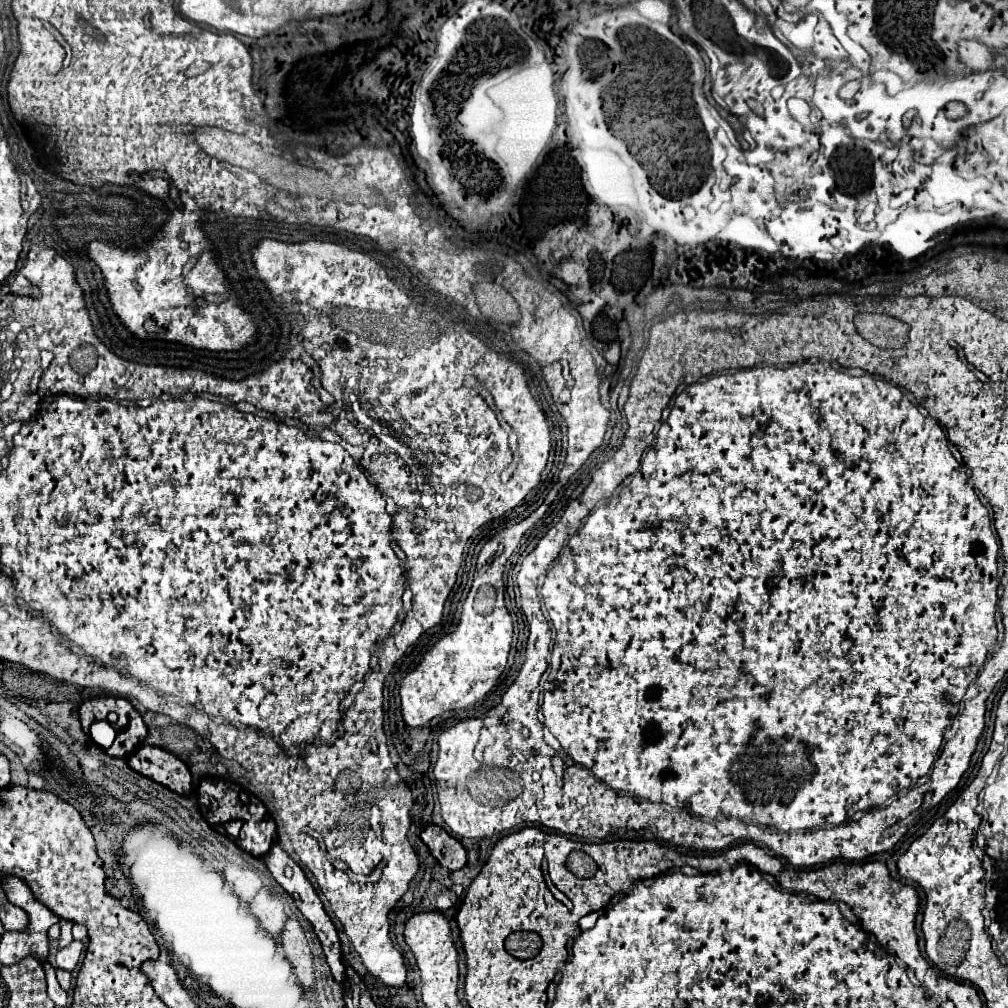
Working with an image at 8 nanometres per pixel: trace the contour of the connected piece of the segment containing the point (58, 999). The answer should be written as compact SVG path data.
M42 961L42 967L44 967L44 973L46 973L47 993L50 995L50 999L60 1005L60 1007L66 1007L68 1005L68 993L58 985L58 979L56 978L56 969L48 963L48 961Z

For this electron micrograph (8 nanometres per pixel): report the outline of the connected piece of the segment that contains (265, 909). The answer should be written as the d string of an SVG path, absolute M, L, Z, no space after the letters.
M262 889L262 891L256 895L256 899L252 901L250 911L256 915L258 923L260 923L274 939L280 939L282 929L284 929L288 917L286 917L286 913L284 913L282 903L280 903L274 895L270 895L268 889Z

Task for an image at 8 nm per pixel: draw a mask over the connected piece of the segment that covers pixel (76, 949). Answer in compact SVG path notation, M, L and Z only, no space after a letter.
M72 941L68 947L60 949L56 955L56 967L64 969L64 971L74 971L78 961L82 955L82 943L80 941Z

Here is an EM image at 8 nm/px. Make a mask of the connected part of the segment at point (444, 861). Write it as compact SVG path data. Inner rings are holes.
M428 825L420 837L442 867L462 869L468 863L468 851L464 849L464 845L442 827Z

